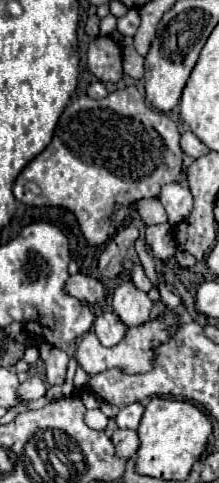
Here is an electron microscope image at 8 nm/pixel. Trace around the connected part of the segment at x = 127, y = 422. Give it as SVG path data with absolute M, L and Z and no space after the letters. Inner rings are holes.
M139 402L129 404L129 406L121 408L121 412L115 416L117 428L131 428L131 430L135 430L139 426L139 422L141 422L141 416L143 416L143 406Z

